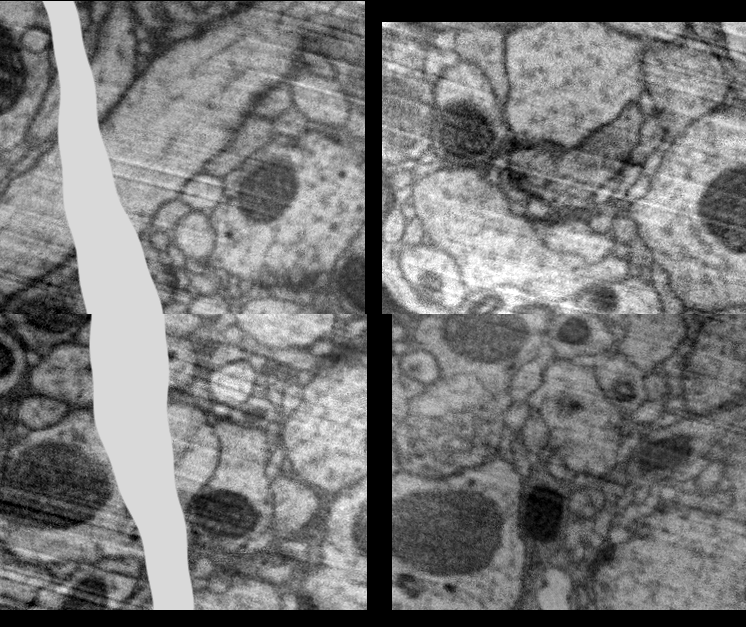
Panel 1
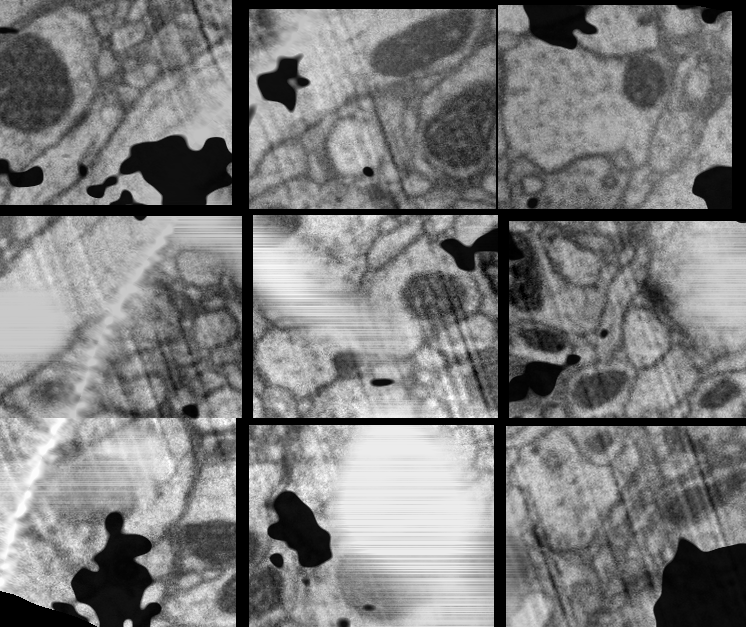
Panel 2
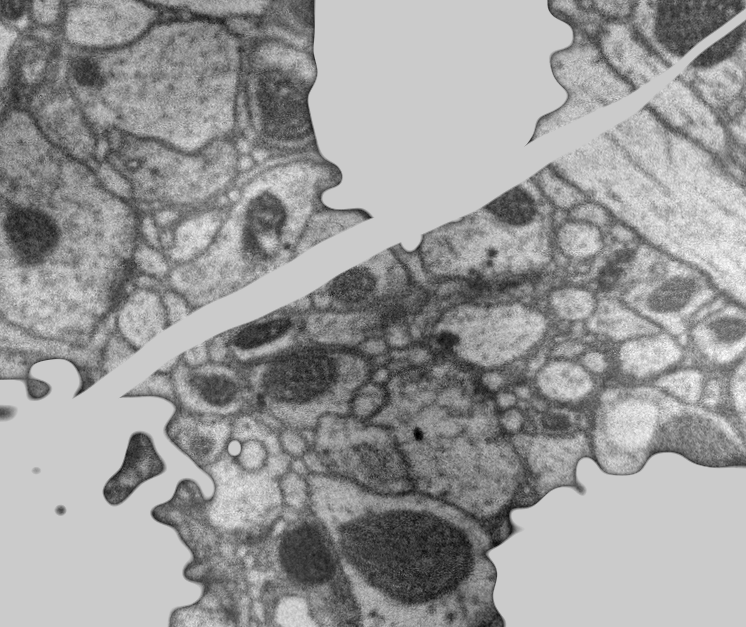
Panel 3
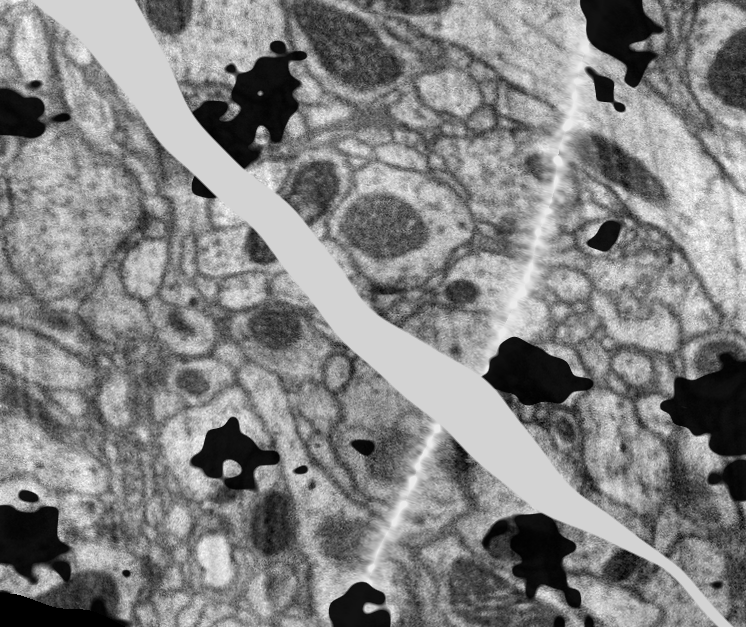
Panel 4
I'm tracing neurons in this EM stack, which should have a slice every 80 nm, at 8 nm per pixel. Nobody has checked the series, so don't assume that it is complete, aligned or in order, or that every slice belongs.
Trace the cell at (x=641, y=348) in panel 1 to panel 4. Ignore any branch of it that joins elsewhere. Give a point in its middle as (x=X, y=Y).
(x=109, y=313)

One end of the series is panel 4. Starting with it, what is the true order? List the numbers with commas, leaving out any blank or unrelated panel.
4, 2, 3, 1

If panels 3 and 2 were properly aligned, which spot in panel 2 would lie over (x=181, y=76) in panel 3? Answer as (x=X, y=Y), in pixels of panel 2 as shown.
(x=551, y=93)

